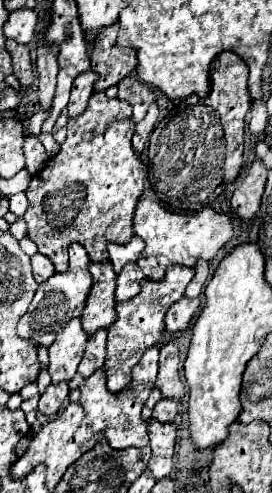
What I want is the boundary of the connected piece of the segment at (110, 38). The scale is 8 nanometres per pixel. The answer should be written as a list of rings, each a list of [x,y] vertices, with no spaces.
[[[118,23],[102,27],[98,31],[94,45],[92,45],[92,71],[96,71],[100,77],[94,85],[94,91],[106,91],[108,87],[116,85],[120,79],[130,75],[136,65],[136,49],[132,47],[120,47],[116,43],[118,37]]]

